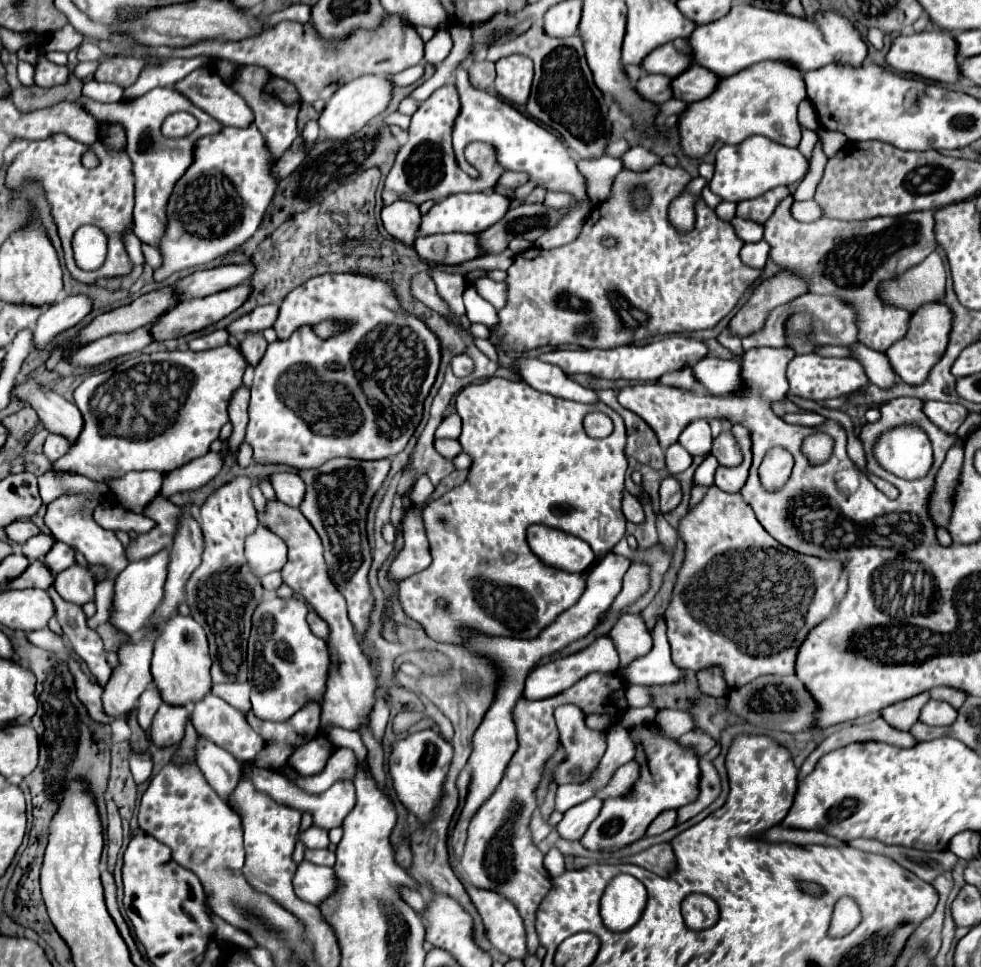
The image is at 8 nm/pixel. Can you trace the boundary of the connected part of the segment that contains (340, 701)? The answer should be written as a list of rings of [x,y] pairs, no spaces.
[[[268,503],[268,511],[260,513],[260,523],[264,523],[270,531],[282,537],[288,545],[288,563],[282,569],[282,579],[296,593],[300,593],[314,611],[330,625],[330,673],[322,703],[322,729],[330,725],[346,727],[358,731],[368,725],[368,713],[374,707],[378,689],[377,678],[373,673],[366,655],[355,637],[354,627],[348,618],[347,604],[343,595],[336,591],[332,579],[328,579],[328,565],[324,563],[324,547],[316,531],[298,509],[292,509],[284,503]]]

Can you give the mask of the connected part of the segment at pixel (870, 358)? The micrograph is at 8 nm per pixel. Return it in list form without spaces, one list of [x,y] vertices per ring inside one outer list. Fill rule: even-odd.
[[[854,343],[854,345],[850,345],[850,349],[854,351],[854,357],[864,365],[872,383],[876,383],[880,387],[890,387],[894,383],[896,375],[892,373],[888,357],[884,353],[872,351],[872,349],[864,347],[862,343]]]

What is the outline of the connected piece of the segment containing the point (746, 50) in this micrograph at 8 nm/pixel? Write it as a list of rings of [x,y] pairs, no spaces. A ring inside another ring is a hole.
[[[734,5],[730,13],[714,23],[698,25],[690,35],[696,65],[730,77],[754,63],[774,59],[798,67],[802,73],[828,63],[862,65],[868,45],[848,17],[838,11],[818,11],[812,17],[794,17],[778,11],[758,9],[752,5]]]

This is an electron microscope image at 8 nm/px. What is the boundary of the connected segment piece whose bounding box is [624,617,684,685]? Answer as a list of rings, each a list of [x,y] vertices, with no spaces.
[[[660,617],[652,629],[654,647],[648,655],[636,659],[624,671],[626,685],[670,685],[684,679],[684,671],[670,659],[670,645],[666,639],[666,621]]]

